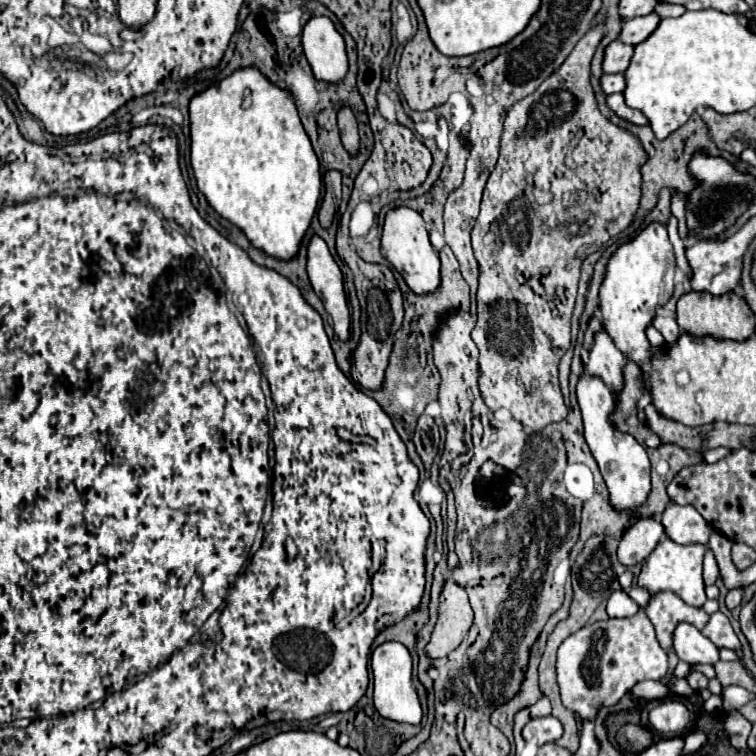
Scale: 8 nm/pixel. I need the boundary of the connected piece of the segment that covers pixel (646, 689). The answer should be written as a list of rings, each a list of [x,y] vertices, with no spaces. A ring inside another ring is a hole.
[[[642,681],[631,689],[630,695],[647,701],[662,700],[670,695],[670,689],[657,681]]]

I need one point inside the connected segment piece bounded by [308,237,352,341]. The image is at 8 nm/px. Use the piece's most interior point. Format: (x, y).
(326, 278)

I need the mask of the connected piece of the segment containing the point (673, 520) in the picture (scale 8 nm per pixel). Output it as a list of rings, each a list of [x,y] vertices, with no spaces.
[[[670,503],[662,513],[666,535],[676,543],[702,543],[708,545],[712,527],[692,505]]]

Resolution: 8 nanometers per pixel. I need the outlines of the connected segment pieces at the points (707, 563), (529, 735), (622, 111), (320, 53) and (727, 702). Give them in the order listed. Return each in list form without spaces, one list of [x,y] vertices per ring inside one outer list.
[[[708,549],[704,557],[704,583],[714,585],[716,579],[718,579],[718,563],[714,559],[714,553]]]
[[[548,715],[548,717],[538,717],[538,719],[532,719],[526,727],[524,727],[524,731],[522,731],[522,737],[526,739],[526,741],[536,741],[538,745],[544,745],[544,743],[554,743],[554,741],[558,741],[560,737],[562,737],[562,723],[556,719],[556,717],[552,717],[552,715]]]
[[[614,93],[614,95],[608,95],[606,99],[608,107],[622,119],[630,121],[630,123],[636,123],[636,125],[648,125],[648,117],[642,113],[642,111],[636,111],[632,107],[628,107],[624,103],[624,95],[622,93]]]
[[[312,17],[302,33],[306,59],[318,81],[340,83],[348,73],[348,57],[342,35],[328,17]]]
[[[735,685],[723,688],[720,696],[726,711],[738,710],[755,697],[753,693]]]

